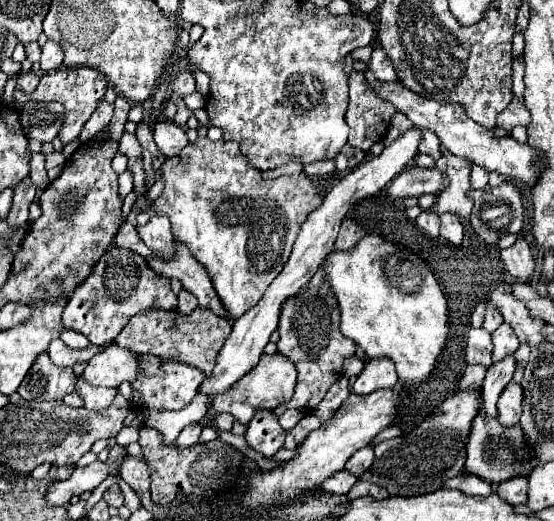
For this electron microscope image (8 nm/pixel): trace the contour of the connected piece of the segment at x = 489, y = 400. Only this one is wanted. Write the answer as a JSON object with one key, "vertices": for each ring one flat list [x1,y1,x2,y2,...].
{"vertices":[[510,353,510,355,506,355,506,359,494,363,486,371,486,379,484,379,484,387,482,387,482,403,486,409,486,419,496,415,498,397,504,391,506,383,512,381,514,369,516,369,516,359,514,359,514,353]]}

